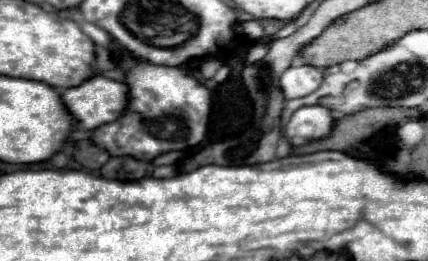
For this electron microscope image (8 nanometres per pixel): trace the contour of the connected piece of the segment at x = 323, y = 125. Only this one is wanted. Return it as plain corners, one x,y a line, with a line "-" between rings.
302,106
298,108
288,124
286,124
286,138
290,144
300,146
316,138
324,138
330,134
334,118
328,108
324,106

